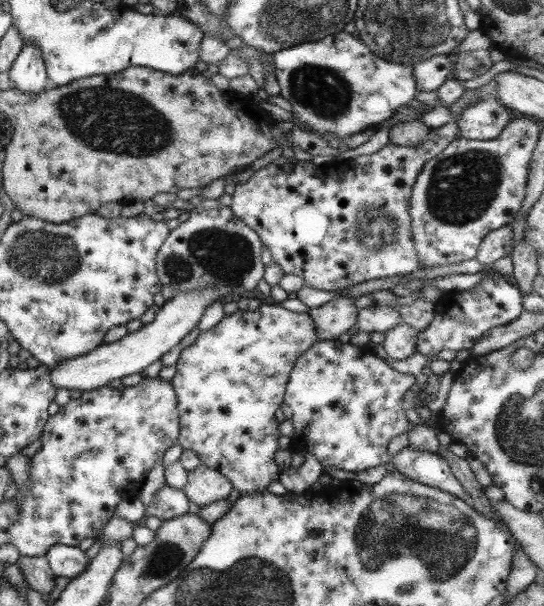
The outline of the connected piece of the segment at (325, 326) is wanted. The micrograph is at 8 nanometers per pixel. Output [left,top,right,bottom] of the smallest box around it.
[307,291,356,341]

